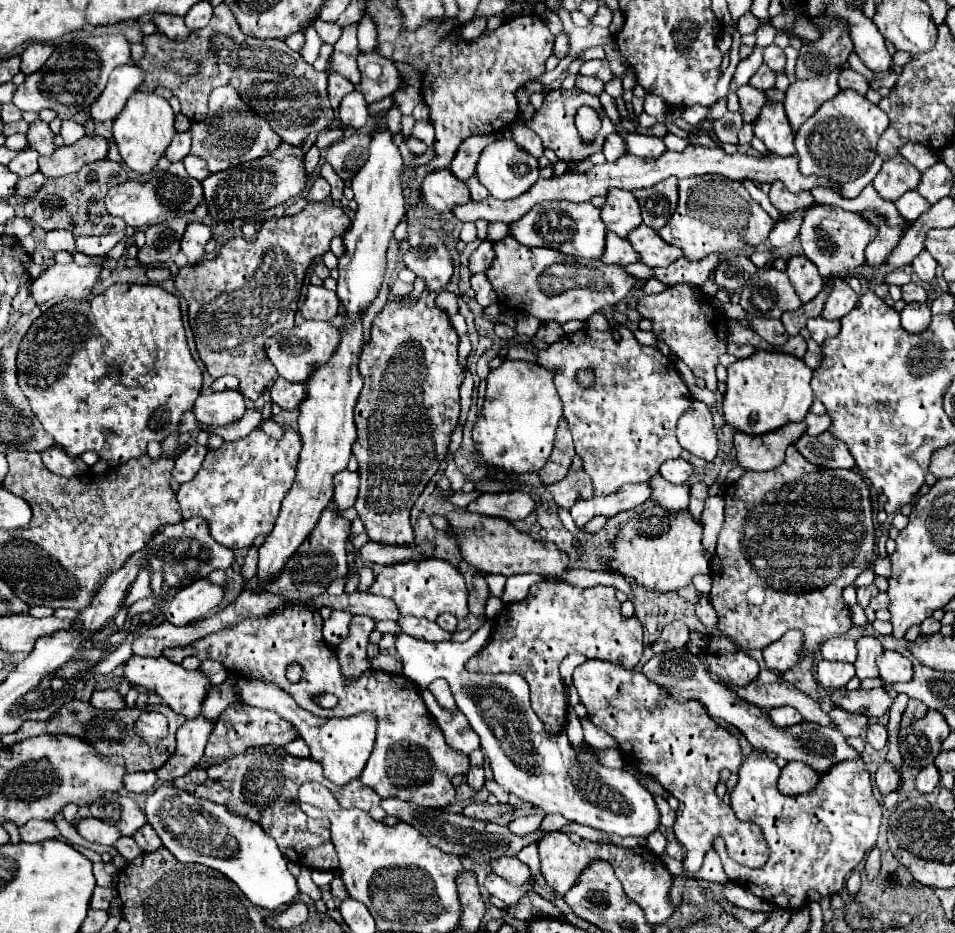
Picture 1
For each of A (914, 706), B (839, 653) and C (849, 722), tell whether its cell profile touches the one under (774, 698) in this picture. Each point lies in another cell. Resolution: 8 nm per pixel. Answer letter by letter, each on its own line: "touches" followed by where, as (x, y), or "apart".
A: apart
B: apart
C: touches (833, 720)

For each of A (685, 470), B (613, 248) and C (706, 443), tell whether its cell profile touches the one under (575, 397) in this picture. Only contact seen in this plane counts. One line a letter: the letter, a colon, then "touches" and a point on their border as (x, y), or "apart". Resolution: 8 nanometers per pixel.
A: touches (668, 460)
B: apart
C: touches (677, 423)

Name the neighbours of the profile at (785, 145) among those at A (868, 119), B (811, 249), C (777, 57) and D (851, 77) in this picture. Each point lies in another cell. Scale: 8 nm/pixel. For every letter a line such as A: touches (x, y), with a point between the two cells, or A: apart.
A: touches (794, 144)
B: apart
C: apart
D: apart

